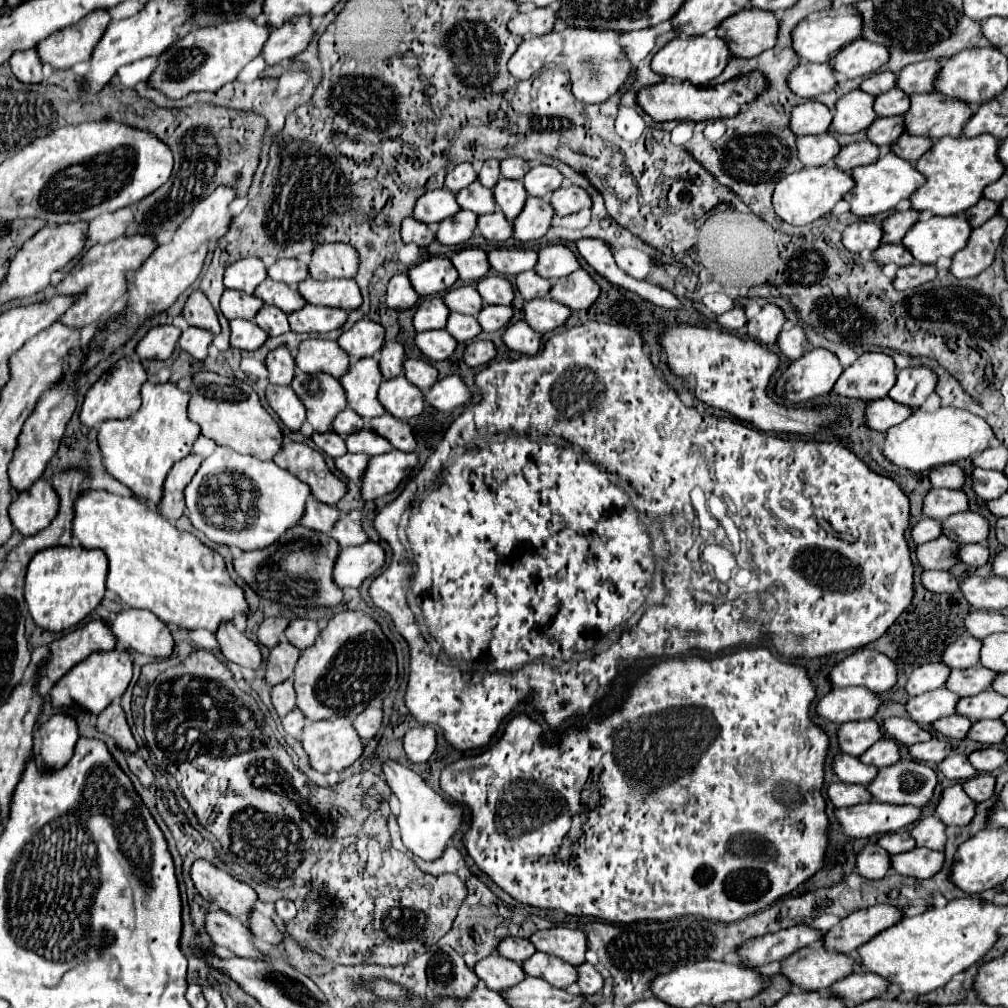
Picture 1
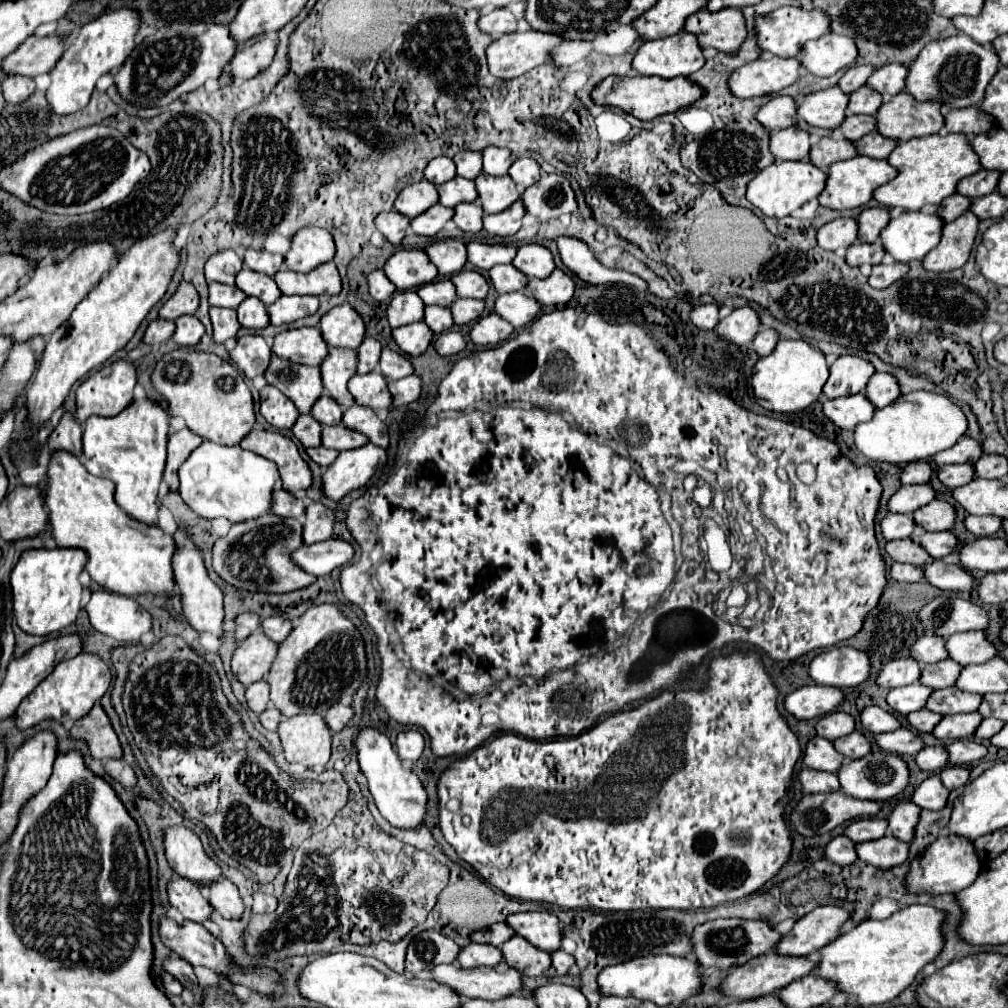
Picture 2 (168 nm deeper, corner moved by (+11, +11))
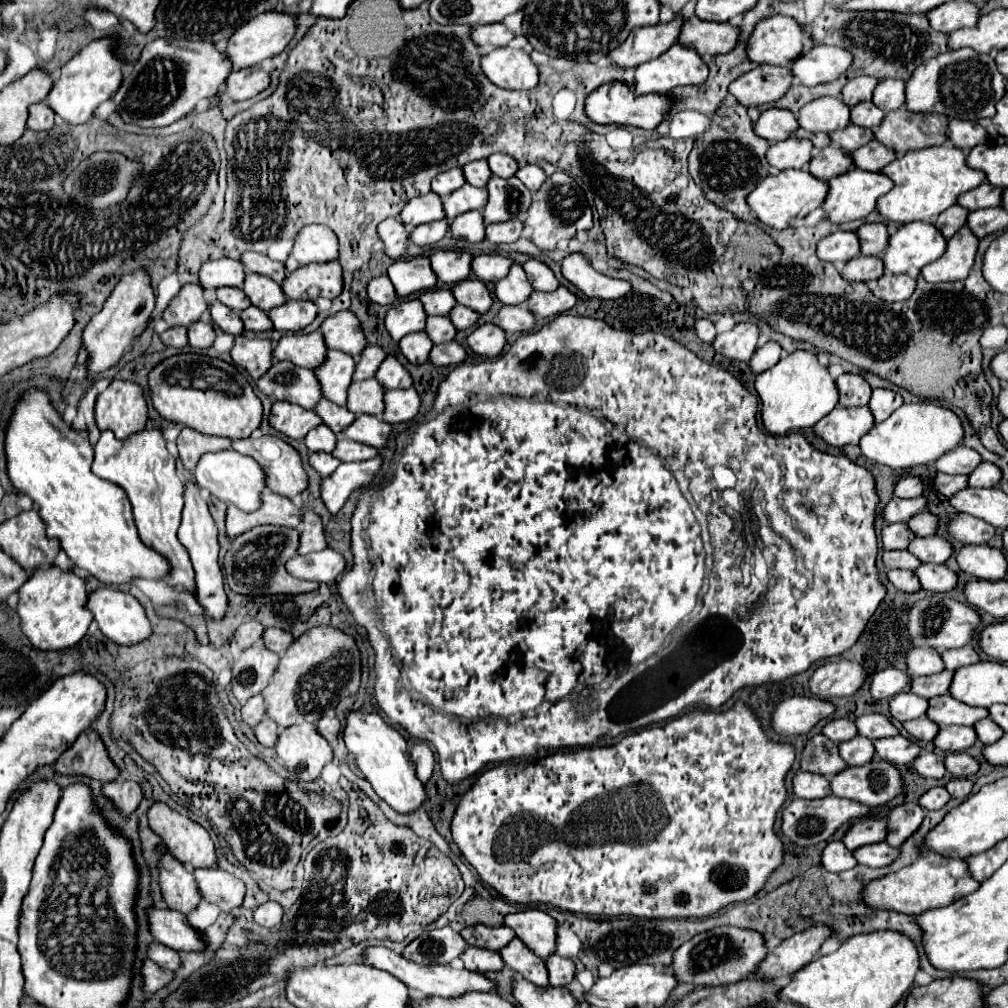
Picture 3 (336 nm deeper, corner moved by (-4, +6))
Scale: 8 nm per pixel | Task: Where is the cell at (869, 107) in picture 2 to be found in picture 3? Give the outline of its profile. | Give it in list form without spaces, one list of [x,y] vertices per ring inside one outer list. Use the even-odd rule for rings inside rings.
[[[864,101],[852,107],[852,123],[862,127],[878,127],[884,119],[884,111],[876,107],[872,101]]]

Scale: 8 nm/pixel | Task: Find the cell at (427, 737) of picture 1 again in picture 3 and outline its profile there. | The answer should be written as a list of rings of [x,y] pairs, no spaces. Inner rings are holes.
[[[418,743],[412,747],[412,759],[416,763],[416,775],[422,783],[426,783],[432,775],[432,767],[434,767],[434,753],[426,743]]]

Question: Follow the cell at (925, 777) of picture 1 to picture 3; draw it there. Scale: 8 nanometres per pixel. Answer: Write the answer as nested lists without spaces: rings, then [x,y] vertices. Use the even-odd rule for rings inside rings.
[[[874,759],[862,767],[846,767],[832,781],[832,793],[858,801],[868,807],[880,807],[904,793],[904,779],[896,765]]]

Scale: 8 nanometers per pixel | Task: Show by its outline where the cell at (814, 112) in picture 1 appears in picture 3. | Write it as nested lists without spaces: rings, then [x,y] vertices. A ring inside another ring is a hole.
[[[776,107],[766,109],[754,125],[756,135],[768,139],[770,143],[792,137],[796,133],[796,129],[798,129],[796,115],[788,109],[776,109]]]

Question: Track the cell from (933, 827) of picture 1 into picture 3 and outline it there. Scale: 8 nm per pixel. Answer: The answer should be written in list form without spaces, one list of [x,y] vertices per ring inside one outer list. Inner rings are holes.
[[[904,803],[894,807],[888,815],[888,837],[886,843],[892,847],[902,847],[902,843],[918,831],[924,821],[924,809],[918,803]]]

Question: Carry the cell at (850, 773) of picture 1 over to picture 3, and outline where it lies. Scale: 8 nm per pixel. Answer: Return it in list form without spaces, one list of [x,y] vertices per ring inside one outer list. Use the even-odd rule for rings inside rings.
[[[814,735],[806,743],[806,749],[802,751],[800,769],[818,773],[824,777],[838,775],[844,769],[844,761],[840,759],[840,753],[838,753],[838,743],[830,741],[824,735]]]

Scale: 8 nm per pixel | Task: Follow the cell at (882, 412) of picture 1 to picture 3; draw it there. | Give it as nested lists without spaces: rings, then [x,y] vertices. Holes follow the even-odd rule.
[[[834,407],[820,423],[814,425],[814,431],[834,447],[844,447],[848,443],[856,445],[864,433],[874,425],[874,415],[870,407]]]

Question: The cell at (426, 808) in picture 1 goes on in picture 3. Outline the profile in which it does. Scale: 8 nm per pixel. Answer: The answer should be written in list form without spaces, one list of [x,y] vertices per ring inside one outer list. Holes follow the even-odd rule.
[[[352,711],[346,717],[346,727],[344,727],[344,741],[350,753],[356,755],[356,763],[362,771],[362,775],[370,781],[374,787],[376,795],[384,799],[394,811],[398,813],[412,813],[420,809],[426,803],[426,789],[416,779],[416,767],[410,759],[406,739],[390,727],[380,715],[374,713],[362,713],[362,711]]]

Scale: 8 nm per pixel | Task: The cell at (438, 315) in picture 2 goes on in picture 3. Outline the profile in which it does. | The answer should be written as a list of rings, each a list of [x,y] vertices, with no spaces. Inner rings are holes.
[[[444,315],[444,317],[428,317],[426,333],[434,343],[446,343],[446,341],[452,341],[458,331],[456,327],[452,327],[452,321],[448,319],[448,315]]]

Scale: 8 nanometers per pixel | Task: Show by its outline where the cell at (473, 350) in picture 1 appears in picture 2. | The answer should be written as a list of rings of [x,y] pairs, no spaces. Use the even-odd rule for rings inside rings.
[[[443,332],[435,338],[433,346],[441,356],[453,356],[465,348],[465,338],[459,332]]]

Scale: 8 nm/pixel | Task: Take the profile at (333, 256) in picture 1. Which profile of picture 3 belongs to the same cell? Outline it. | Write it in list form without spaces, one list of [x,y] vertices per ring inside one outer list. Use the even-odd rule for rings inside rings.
[[[306,225],[294,243],[286,269],[296,271],[308,263],[330,263],[338,259],[338,239],[330,227]]]

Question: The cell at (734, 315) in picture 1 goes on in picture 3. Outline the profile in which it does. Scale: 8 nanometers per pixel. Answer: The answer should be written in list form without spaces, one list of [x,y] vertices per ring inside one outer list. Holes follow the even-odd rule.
[[[698,319],[698,321],[696,321],[696,335],[698,335],[702,341],[712,343],[712,339],[716,337],[716,325],[714,325],[710,319]]]

